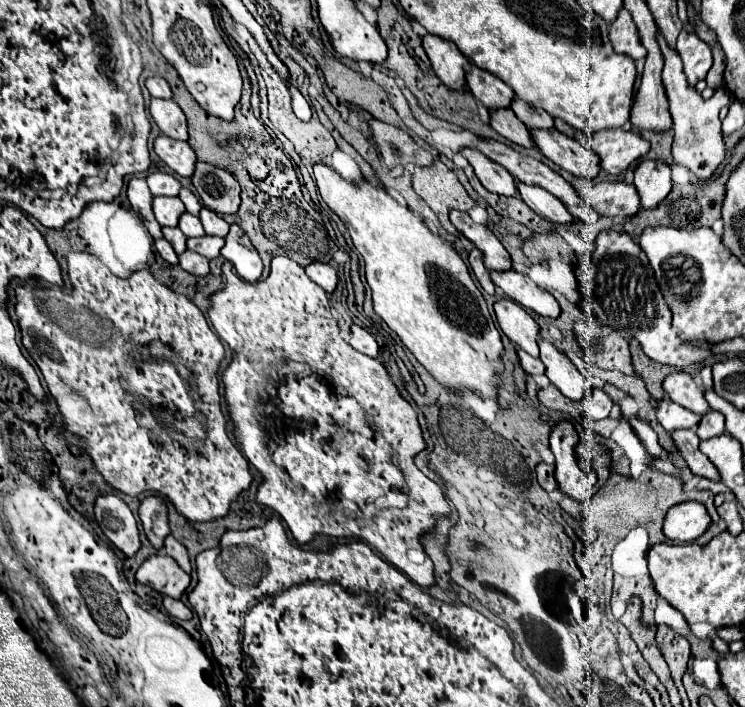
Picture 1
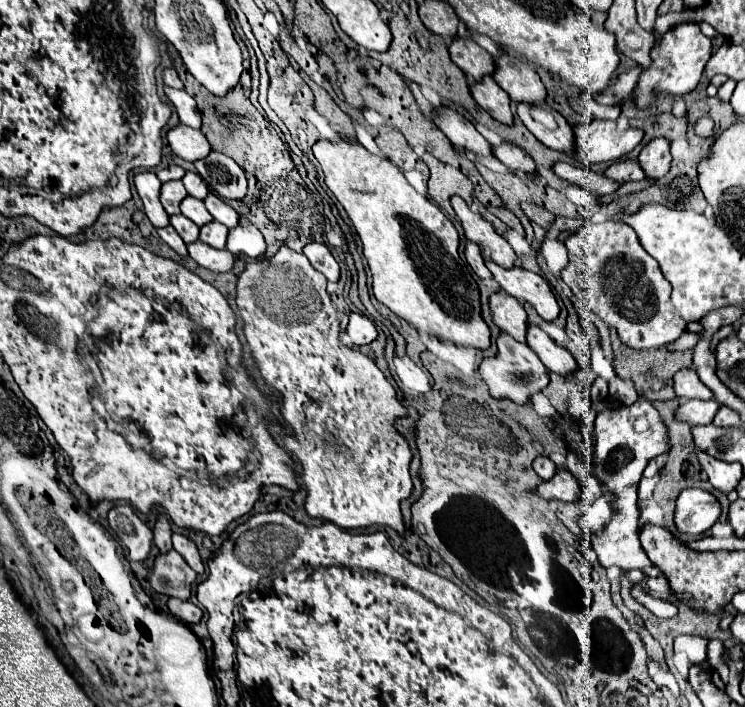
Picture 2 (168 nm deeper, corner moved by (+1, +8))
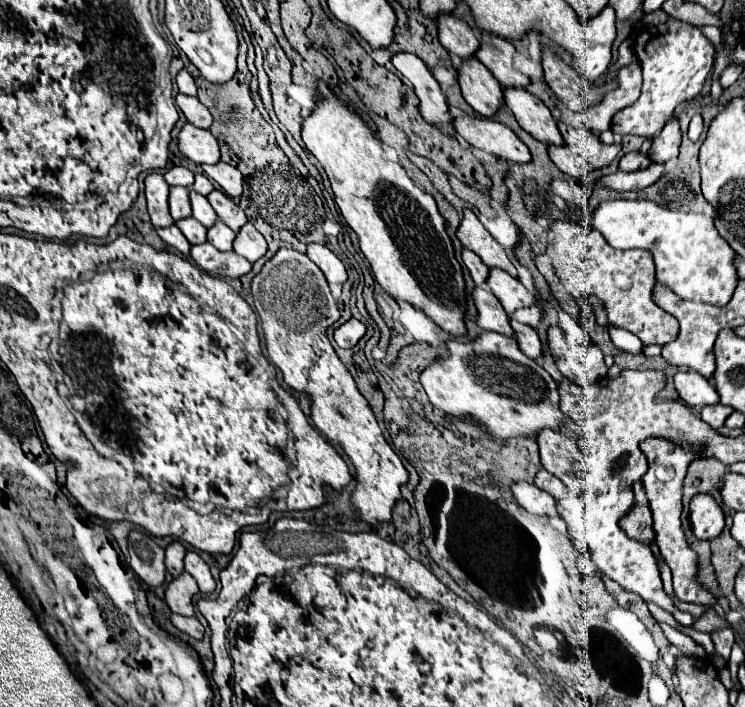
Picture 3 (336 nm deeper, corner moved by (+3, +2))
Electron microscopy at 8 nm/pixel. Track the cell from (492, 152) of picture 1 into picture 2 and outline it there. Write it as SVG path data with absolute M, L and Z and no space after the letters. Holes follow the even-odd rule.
M557 162L553 166L553 170L563 180L567 180L571 184L579 184L585 190L591 190L595 196L613 194L617 188L621 188L621 184L617 180L607 180L607 176L597 174L589 168L577 168L577 166L571 166L571 164L565 164L565 162Z

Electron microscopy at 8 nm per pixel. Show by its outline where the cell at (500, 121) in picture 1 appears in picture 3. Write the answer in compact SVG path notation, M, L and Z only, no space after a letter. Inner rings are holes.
M475 56L469 60L463 60L463 68L459 70L459 86L467 104L485 118L491 118L503 104L503 90L499 82L489 74L489 70L485 70L485 66L481 66L481 62L477 62Z

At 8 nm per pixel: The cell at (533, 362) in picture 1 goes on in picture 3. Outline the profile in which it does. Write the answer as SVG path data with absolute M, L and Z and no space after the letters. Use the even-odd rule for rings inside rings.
M481 332L475 342L463 344L449 340L449 358L433 362L423 374L421 384L429 402L457 418L473 418L497 438L537 434L543 428L559 428L565 416L559 410L555 380L535 360L527 358L515 338Z

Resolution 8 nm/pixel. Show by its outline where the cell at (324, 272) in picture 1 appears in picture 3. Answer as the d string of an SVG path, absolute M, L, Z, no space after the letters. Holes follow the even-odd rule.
M309 244L307 256L323 270L329 284L343 284L347 280L347 270L343 262L325 244Z

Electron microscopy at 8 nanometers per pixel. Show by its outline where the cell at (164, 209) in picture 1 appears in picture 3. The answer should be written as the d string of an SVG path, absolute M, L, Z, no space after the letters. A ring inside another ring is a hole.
M173 186L169 188L169 210L173 220L189 218L191 216L191 204L189 204L189 188Z

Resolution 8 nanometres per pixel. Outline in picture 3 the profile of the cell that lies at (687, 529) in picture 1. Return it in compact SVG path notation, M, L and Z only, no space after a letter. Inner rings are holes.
M697 494L689 504L689 520L693 534L699 540L711 540L721 534L725 516L719 504L709 494Z

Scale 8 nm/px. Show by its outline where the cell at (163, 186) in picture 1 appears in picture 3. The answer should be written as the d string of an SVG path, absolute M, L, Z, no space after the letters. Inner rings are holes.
M173 166L165 172L165 182L169 186L191 186L193 184L193 172L183 166Z

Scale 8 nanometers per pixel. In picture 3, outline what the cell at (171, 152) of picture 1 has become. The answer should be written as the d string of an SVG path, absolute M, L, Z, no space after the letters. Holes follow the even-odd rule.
M185 124L177 136L177 146L185 158L197 164L219 162L219 146L209 130L201 130L191 124Z

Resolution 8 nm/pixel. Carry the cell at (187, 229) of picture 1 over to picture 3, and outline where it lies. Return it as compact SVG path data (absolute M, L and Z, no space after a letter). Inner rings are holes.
M193 190L189 192L189 198L191 198L191 208L193 208L193 218L199 220L205 228L213 226L215 220L217 220L217 216L215 216L213 208L209 206L207 198L201 196L201 194L197 194L197 192L193 192Z

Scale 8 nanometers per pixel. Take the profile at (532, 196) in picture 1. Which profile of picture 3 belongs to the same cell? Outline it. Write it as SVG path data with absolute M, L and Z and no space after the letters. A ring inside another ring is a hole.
M455 118L457 132L475 148L485 150L505 162L531 162L529 148L503 124L491 118Z

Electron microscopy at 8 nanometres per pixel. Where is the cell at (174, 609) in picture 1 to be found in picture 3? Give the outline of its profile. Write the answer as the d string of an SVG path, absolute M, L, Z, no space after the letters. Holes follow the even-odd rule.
M173 614L173 616L171 616L171 622L173 622L175 628L179 628L179 630L185 632L185 634L189 634L191 638L197 638L197 640L203 638L205 628L203 628L201 622L197 620L197 616L187 618L187 616L181 616L181 614Z

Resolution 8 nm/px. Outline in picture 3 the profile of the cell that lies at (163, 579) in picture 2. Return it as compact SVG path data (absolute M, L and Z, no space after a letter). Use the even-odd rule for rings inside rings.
M181 572L177 578L173 578L167 588L165 588L165 602L167 606L181 614L181 616L193 616L195 614L195 606L193 606L193 598L197 594L197 582L193 582L191 574Z

